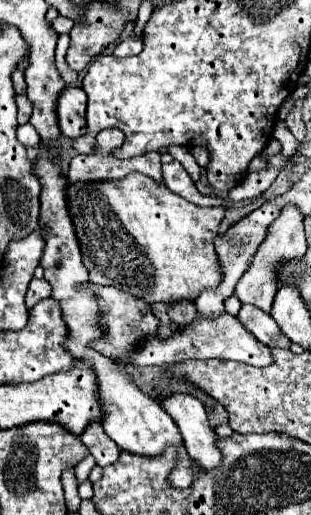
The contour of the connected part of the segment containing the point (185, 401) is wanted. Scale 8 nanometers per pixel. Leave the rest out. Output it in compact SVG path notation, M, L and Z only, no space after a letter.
M173 393L163 397L159 405L177 423L187 453L203 469L215 469L221 463L221 451L215 445L215 431L209 427L201 401L189 393Z

